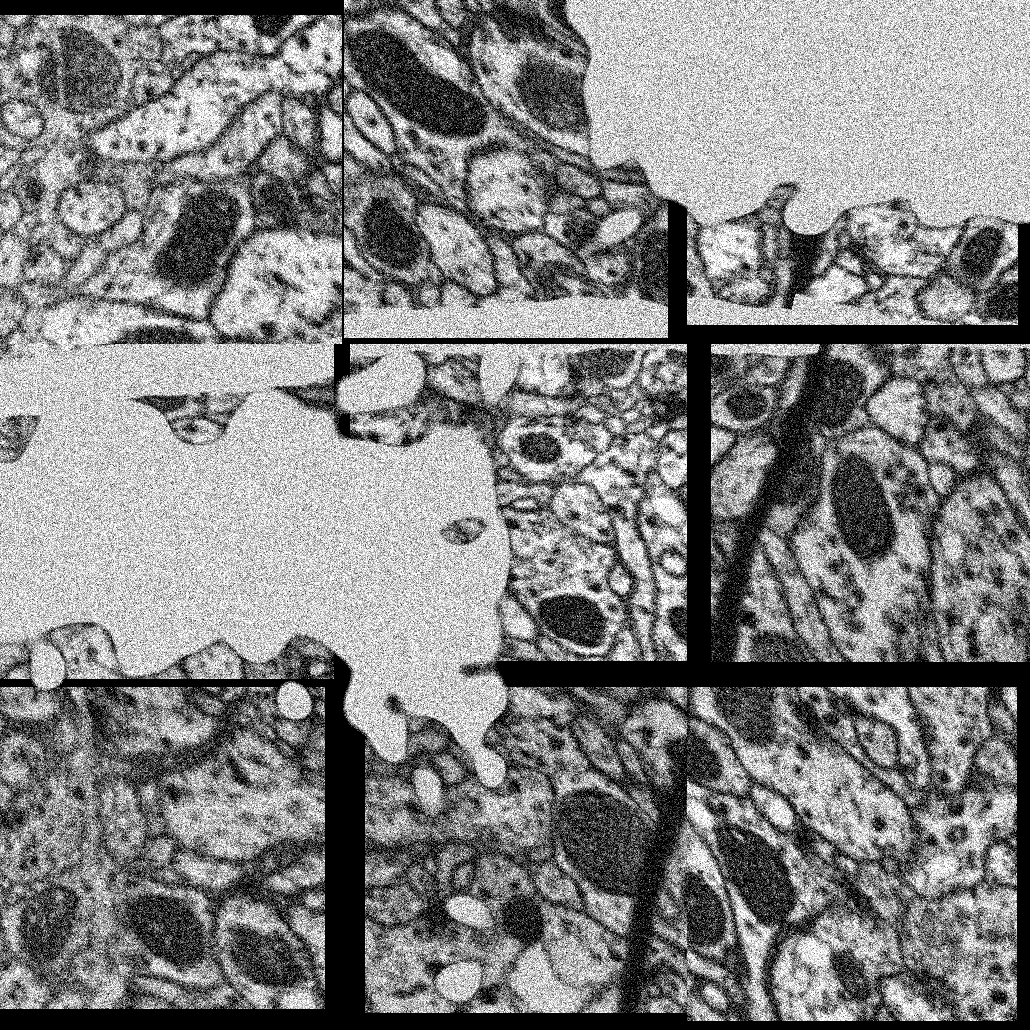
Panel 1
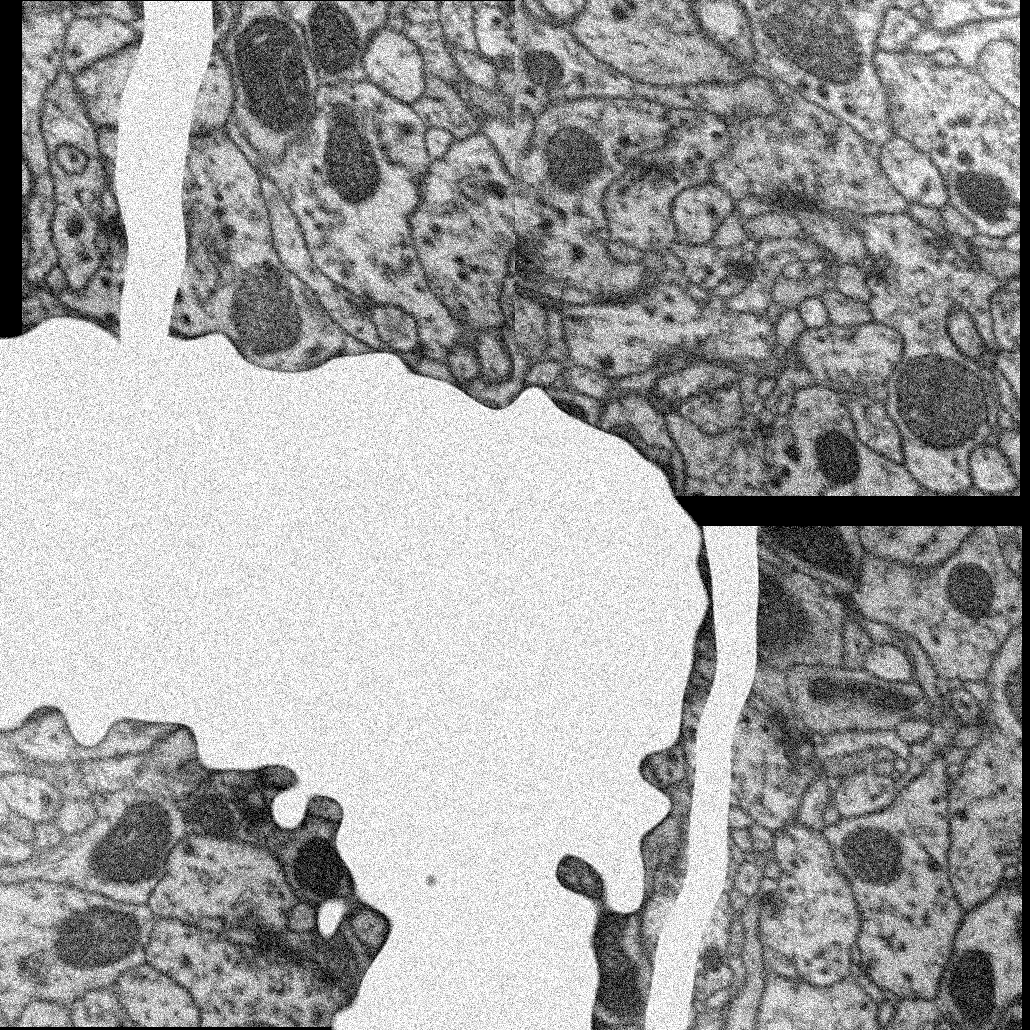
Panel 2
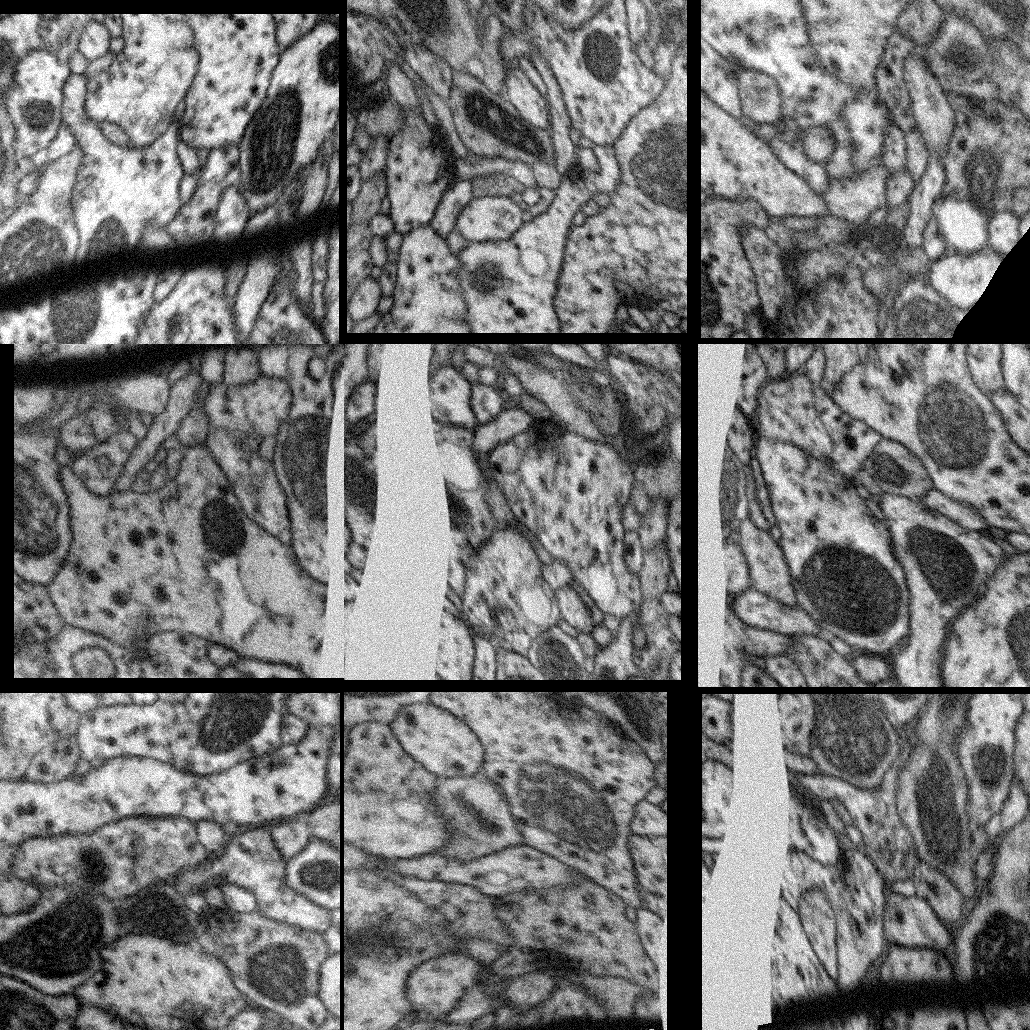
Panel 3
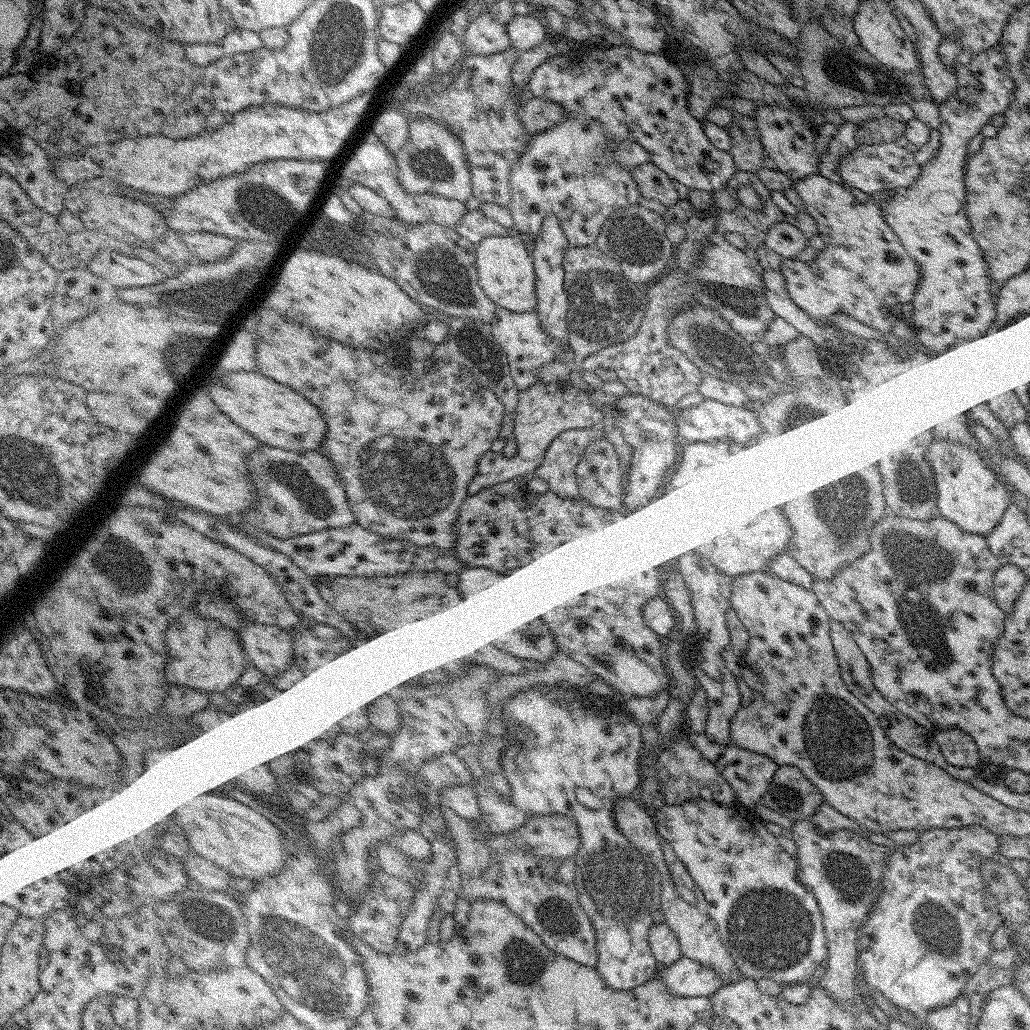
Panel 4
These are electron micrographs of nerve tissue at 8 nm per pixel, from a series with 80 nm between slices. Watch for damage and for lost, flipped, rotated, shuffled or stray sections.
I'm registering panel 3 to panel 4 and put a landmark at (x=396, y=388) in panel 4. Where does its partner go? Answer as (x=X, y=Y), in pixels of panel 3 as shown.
(x=541, y=716)

